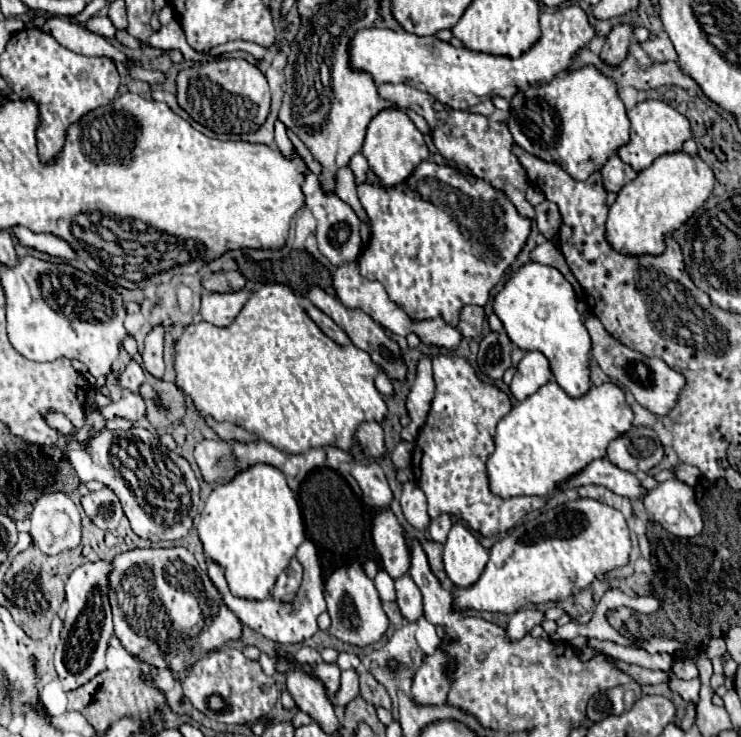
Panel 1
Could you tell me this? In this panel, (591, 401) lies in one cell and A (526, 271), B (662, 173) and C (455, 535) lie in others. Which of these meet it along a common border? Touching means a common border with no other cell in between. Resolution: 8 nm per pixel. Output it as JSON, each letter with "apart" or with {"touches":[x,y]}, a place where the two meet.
{"A":{"touches":[566,392]},"B":"apart","C":"apart"}

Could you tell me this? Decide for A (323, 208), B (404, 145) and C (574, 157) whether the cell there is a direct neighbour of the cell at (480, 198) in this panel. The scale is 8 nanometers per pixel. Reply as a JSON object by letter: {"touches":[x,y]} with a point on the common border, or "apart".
{"A":{"touches":[360,253]},"B":{"touches":[401,182]},"C":"apart"}

